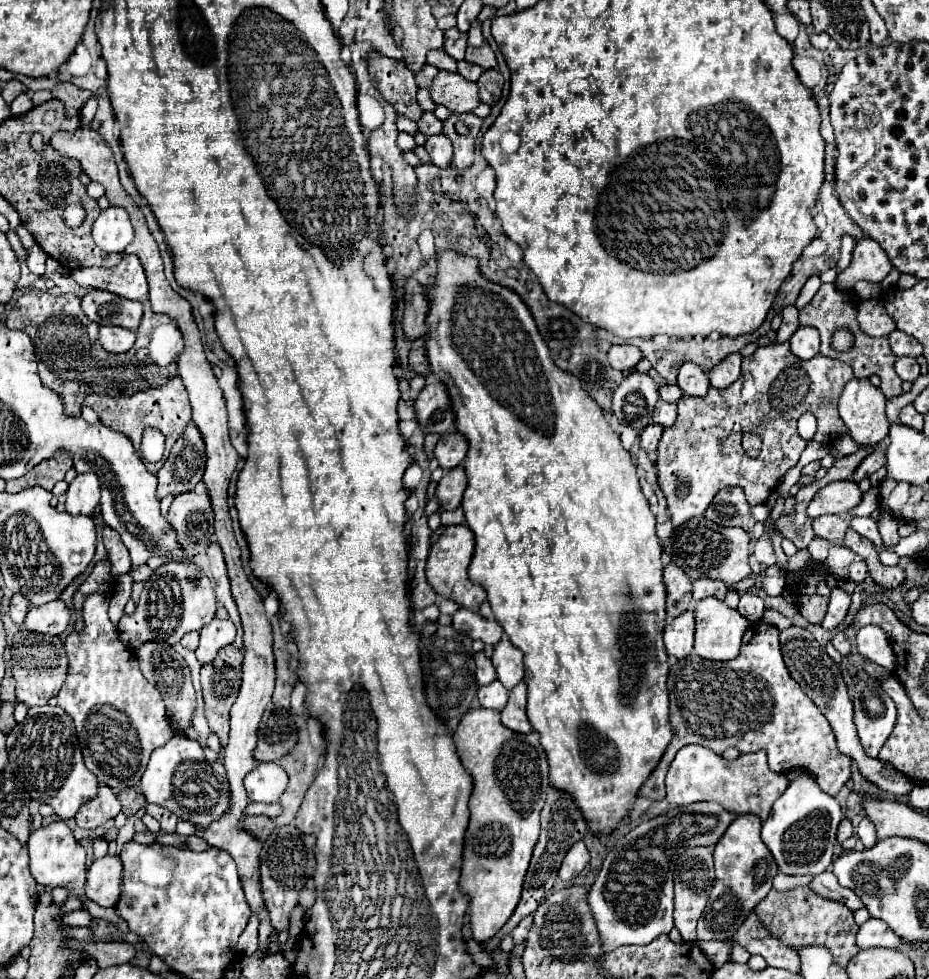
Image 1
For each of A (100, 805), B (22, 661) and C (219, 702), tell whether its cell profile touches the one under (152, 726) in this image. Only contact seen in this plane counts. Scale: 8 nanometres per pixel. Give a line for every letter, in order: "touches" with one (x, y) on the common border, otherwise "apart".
A: touches (107, 786)
B: touches (67, 667)
C: apart

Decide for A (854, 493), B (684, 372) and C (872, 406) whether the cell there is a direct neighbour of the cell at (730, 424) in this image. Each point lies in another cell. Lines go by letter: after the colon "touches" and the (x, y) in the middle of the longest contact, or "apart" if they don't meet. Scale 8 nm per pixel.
A: apart
B: touches (697, 396)
C: touches (837, 407)

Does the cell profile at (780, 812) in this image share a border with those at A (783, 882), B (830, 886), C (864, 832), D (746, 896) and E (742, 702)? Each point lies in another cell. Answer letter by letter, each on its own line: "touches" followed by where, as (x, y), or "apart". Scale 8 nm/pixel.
A: touches (797, 875)
B: touches (821, 872)
C: apart
D: touches (764, 842)
E: touches (818, 785)

